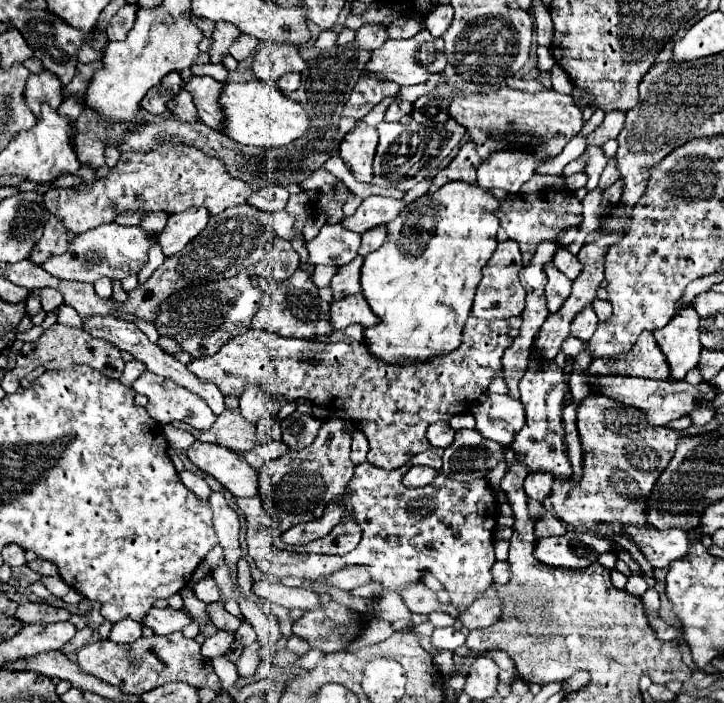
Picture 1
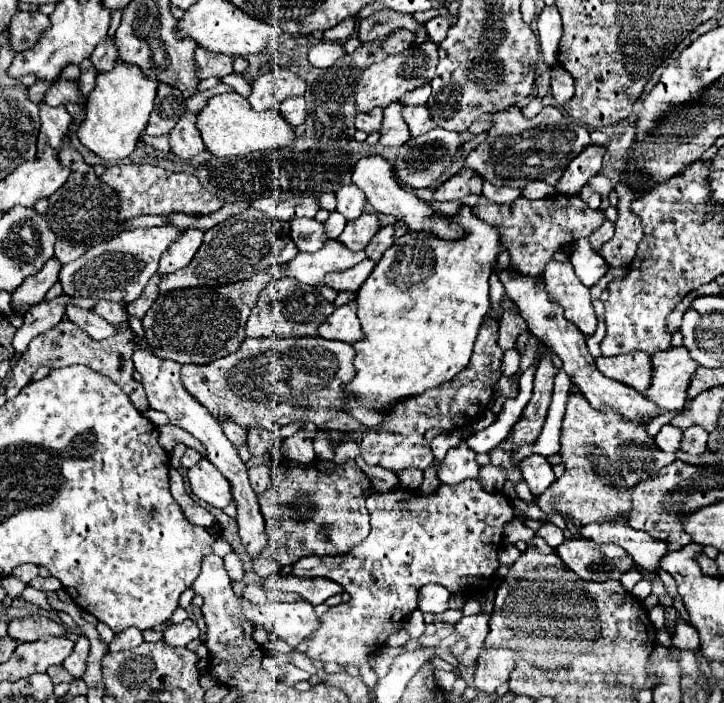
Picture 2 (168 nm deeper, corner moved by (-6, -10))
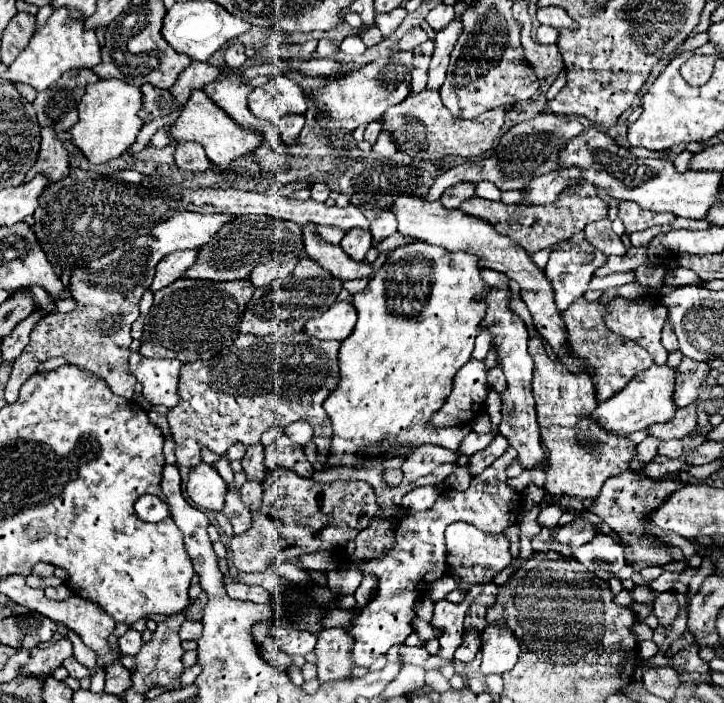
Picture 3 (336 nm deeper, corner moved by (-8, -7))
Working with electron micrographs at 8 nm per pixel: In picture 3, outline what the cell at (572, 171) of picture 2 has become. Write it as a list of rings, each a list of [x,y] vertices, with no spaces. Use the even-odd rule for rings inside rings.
[[[568,168],[560,172],[550,172],[544,176],[538,176],[530,180],[530,184],[524,190],[522,204],[550,204],[556,200],[556,196],[568,188],[568,180],[578,178],[578,168]]]

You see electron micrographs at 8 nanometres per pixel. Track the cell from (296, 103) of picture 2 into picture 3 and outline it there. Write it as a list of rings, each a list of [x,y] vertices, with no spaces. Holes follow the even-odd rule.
[[[290,114],[290,116],[284,116],[276,122],[276,128],[284,140],[284,144],[288,146],[294,146],[298,144],[300,140],[300,130],[304,128],[304,116],[302,114]]]

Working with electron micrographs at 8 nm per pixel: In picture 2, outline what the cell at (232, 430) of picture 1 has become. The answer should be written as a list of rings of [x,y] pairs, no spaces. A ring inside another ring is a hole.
[[[164,425],[164,427],[160,427],[160,439],[158,439],[158,443],[160,443],[168,453],[170,453],[178,443],[184,443],[186,447],[192,447],[192,449],[196,449],[200,455],[206,457],[204,445],[202,445],[196,437],[188,435],[188,431],[184,431],[184,429],[176,427],[176,425]]]

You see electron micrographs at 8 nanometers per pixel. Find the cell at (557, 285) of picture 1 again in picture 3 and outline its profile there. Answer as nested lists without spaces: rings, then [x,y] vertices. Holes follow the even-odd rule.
[[[586,240],[582,244],[556,246],[550,252],[544,272],[552,282],[560,312],[564,312],[576,298],[582,298],[590,278],[602,264],[606,264],[606,256]]]

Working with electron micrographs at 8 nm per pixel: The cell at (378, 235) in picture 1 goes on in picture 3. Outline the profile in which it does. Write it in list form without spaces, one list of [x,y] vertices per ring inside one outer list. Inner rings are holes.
[[[382,210],[380,216],[370,224],[370,232],[374,236],[374,244],[380,242],[380,240],[384,240],[386,236],[394,234],[396,226],[398,226],[398,222],[396,222],[394,214],[390,210]]]

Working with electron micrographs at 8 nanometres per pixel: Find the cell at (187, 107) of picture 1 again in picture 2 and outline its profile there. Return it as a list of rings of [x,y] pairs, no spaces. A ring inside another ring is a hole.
[[[184,113],[176,127],[170,131],[170,151],[180,155],[182,159],[194,157],[204,151],[204,143],[200,133],[196,131],[196,113]]]

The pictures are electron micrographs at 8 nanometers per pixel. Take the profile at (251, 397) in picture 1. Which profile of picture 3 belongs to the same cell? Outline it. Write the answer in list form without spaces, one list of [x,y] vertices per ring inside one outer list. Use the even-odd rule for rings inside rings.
[[[254,444],[246,450],[246,456],[242,458],[242,472],[248,480],[264,480],[264,446]]]

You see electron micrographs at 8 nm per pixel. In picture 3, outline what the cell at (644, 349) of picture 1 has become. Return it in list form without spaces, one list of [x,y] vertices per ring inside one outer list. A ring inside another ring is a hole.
[[[578,298],[570,304],[570,308],[564,312],[564,322],[570,334],[570,348],[576,356],[582,356],[590,368],[594,368],[594,390],[596,390],[596,400],[604,402],[618,394],[638,372],[648,370],[654,360],[648,356],[648,352],[640,346],[634,344],[632,340],[622,340],[618,334],[610,332],[604,322],[606,316],[606,302],[596,300],[596,302],[586,302],[584,298]]]

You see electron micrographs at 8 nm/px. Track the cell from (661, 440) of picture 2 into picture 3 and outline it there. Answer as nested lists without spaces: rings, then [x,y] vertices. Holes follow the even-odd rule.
[[[648,436],[644,442],[640,442],[636,446],[636,460],[630,462],[630,470],[634,472],[642,472],[642,468],[656,456],[656,448],[658,448],[660,440],[654,436]]]

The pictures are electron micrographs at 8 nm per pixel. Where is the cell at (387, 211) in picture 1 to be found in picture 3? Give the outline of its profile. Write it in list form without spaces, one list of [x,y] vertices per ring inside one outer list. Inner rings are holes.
[[[354,228],[354,230],[346,232],[346,236],[342,238],[340,246],[344,248],[344,252],[346,252],[352,260],[362,262],[364,256],[366,256],[366,252],[368,252],[370,246],[372,246],[372,236],[370,236],[366,230]]]

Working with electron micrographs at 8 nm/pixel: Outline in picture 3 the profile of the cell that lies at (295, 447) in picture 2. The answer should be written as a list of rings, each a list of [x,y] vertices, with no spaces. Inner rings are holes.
[[[280,436],[274,444],[266,446],[264,448],[266,452],[266,468],[274,470],[274,468],[286,468],[286,470],[292,470],[296,472],[298,476],[304,476],[308,478],[314,470],[302,450],[302,446],[294,444],[288,436]]]

